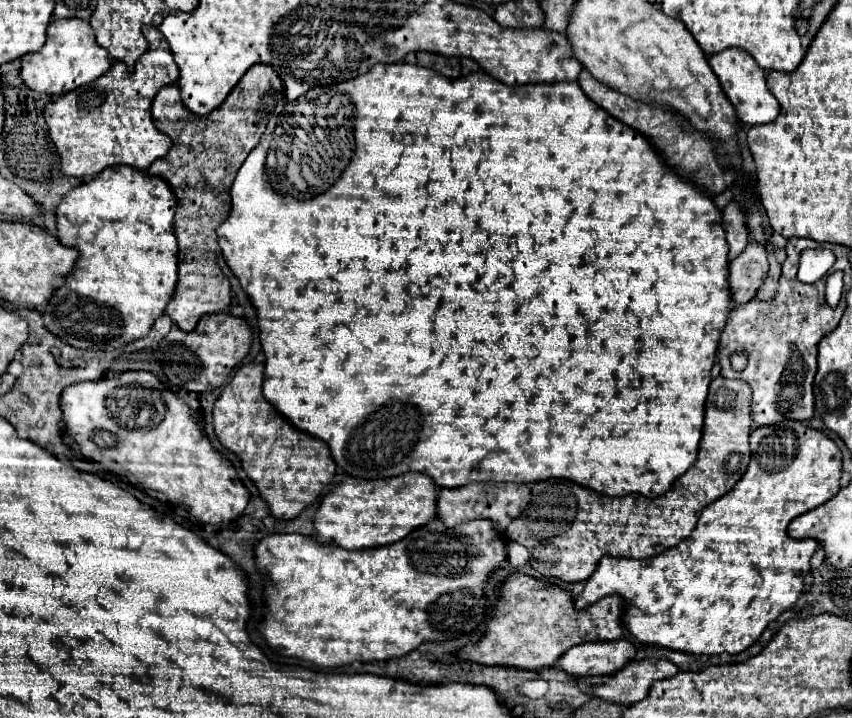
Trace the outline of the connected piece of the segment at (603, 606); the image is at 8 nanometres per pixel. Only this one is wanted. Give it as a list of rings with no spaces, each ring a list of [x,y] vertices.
[[[523,573],[509,575],[499,587],[499,601],[493,607],[493,615],[477,643],[469,643],[463,651],[457,651],[459,659],[483,665],[501,665],[515,669],[543,669],[553,667],[561,653],[569,647],[589,641],[617,641],[625,627],[621,625],[623,601],[617,595],[601,599],[587,609],[577,611],[573,597],[543,581],[537,581]]]

